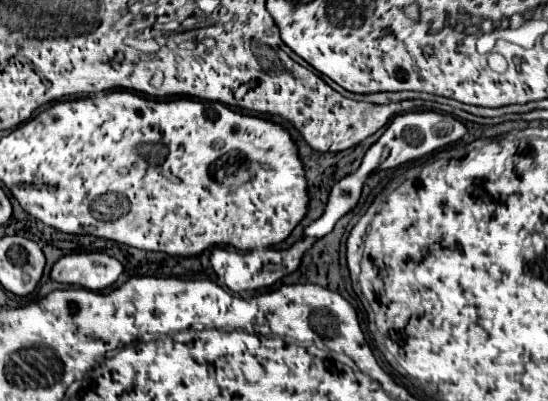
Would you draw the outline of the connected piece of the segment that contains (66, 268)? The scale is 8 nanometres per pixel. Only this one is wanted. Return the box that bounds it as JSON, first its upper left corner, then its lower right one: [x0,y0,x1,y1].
[50,252,124,290]

